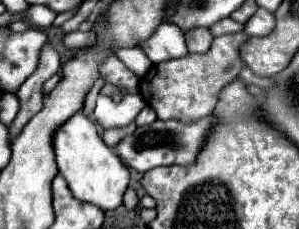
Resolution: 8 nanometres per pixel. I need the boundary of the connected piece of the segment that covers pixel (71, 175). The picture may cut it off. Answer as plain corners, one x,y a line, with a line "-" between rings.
82,113
68,119
54,135
54,151
58,169
78,201
98,205
102,211
110,211
122,205
122,197
130,181
130,171
122,159
102,141
98,125
94,121

